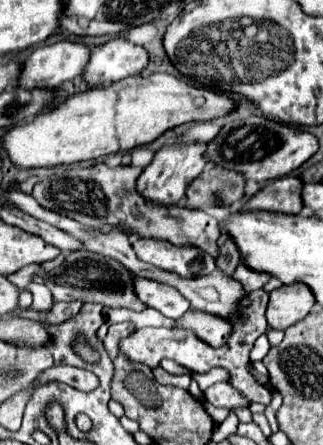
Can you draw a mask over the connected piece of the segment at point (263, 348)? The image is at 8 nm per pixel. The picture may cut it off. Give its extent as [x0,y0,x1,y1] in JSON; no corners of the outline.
[251,333,271,362]

